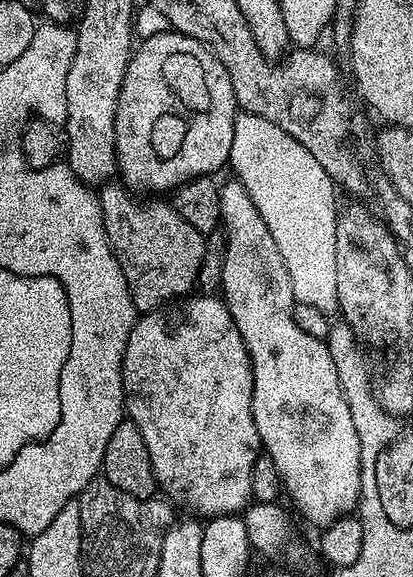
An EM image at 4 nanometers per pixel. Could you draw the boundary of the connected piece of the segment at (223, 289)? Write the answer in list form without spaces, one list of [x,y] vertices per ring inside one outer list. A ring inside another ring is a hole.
[[[229,179],[226,185],[222,184],[219,189],[220,216],[219,221],[223,226],[224,253],[222,255],[221,284],[219,288],[220,296],[225,302],[225,307],[229,312],[233,326],[237,328],[241,341],[245,344],[245,351],[249,355],[249,364],[253,375],[253,419],[257,434],[261,440],[264,452],[274,461],[284,492],[291,500],[297,504],[297,509],[316,527],[324,527],[333,521],[338,521],[340,517],[350,516],[356,510],[357,500],[361,498],[361,484],[359,475],[361,474],[361,448],[359,447],[359,431],[355,431],[355,419],[351,415],[351,407],[347,403],[345,393],[339,383],[339,375],[335,363],[329,354],[329,346],[324,340],[315,338],[310,333],[305,333],[295,323],[293,319],[293,308],[295,302],[291,291],[291,283],[288,281],[287,269],[279,251],[276,249],[275,241],[272,239],[270,231],[267,229],[259,211],[253,201],[249,198],[249,193],[241,186],[241,182],[236,179]]]

